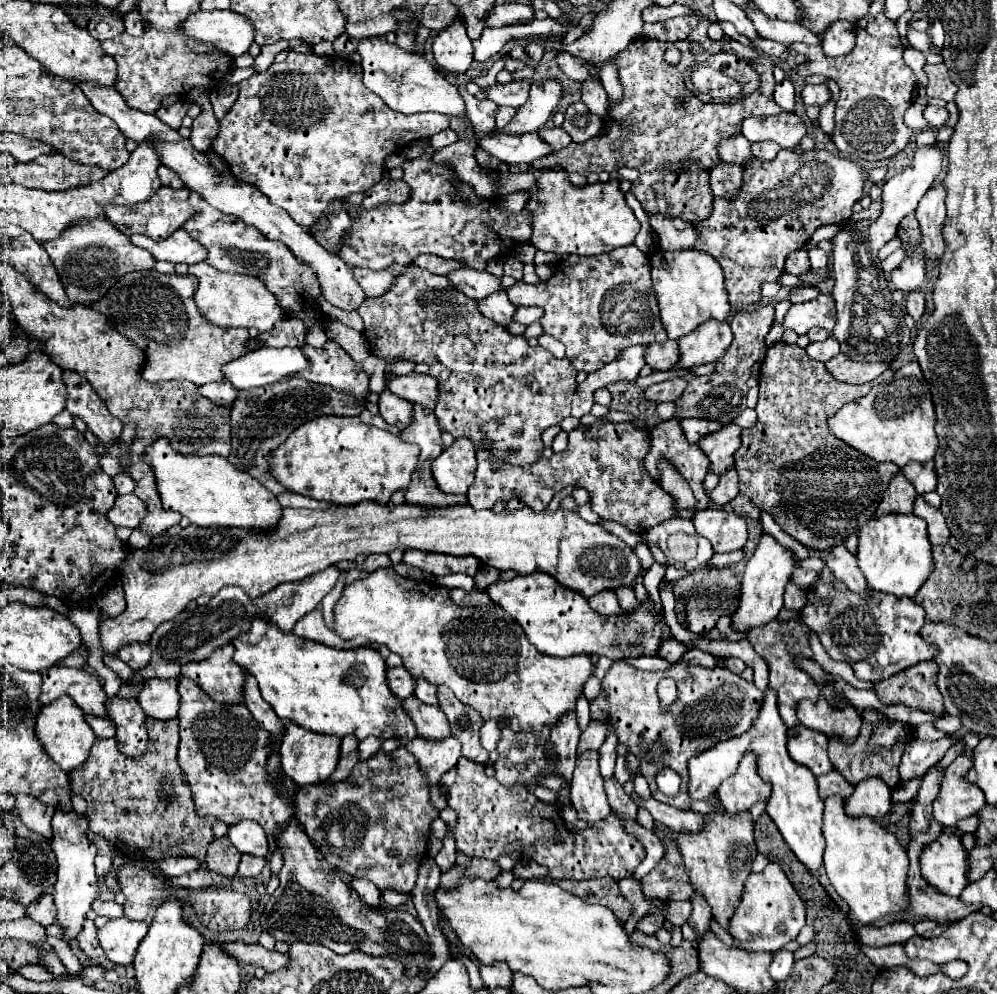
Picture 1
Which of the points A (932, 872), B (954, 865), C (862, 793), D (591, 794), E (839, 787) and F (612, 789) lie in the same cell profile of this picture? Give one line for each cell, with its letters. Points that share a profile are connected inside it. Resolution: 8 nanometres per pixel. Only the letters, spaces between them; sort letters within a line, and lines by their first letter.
A B
C
D
E
F

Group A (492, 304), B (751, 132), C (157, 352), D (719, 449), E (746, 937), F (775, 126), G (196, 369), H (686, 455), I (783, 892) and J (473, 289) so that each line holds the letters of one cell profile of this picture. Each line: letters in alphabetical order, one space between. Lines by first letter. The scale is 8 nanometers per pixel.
A
B F
C G
D
E I
H
J

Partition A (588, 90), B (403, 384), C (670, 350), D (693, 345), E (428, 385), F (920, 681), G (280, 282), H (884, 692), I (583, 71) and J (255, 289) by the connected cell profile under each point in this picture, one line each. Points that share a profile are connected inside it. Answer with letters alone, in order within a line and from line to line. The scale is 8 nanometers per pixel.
A
B E
C
D
F H
G
I
J

